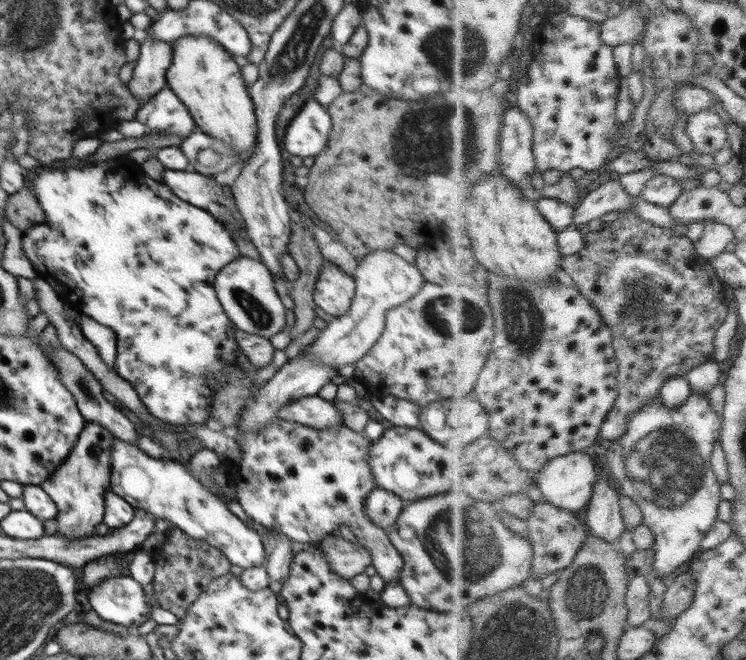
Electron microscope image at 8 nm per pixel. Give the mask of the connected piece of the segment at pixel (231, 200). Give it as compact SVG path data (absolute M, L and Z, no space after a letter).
M165 169L162 182L181 200L206 210L230 231L247 234L244 218L230 189L192 169Z

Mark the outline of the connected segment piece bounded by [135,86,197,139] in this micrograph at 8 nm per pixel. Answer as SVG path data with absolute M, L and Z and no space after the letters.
M168 86L161 91L156 91L146 103L140 106L135 119L151 128L152 132L174 134L182 139L188 138L197 130L188 107Z

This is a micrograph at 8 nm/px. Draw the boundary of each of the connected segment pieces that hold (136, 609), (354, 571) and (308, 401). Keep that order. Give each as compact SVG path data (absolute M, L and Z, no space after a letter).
M129 574L108 577L92 585L87 597L100 618L127 626L132 631L150 620L146 594Z
M339 533L326 535L318 542L318 547L324 551L332 571L346 580L362 574L372 562L370 551L361 542L352 543Z
M317 394L292 400L276 412L278 418L300 423L310 428L338 428L345 424L344 415L332 401Z

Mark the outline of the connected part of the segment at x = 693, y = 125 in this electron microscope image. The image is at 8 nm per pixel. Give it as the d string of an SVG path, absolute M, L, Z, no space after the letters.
M704 109L688 118L687 134L698 152L716 154L730 145L728 126L715 109Z

